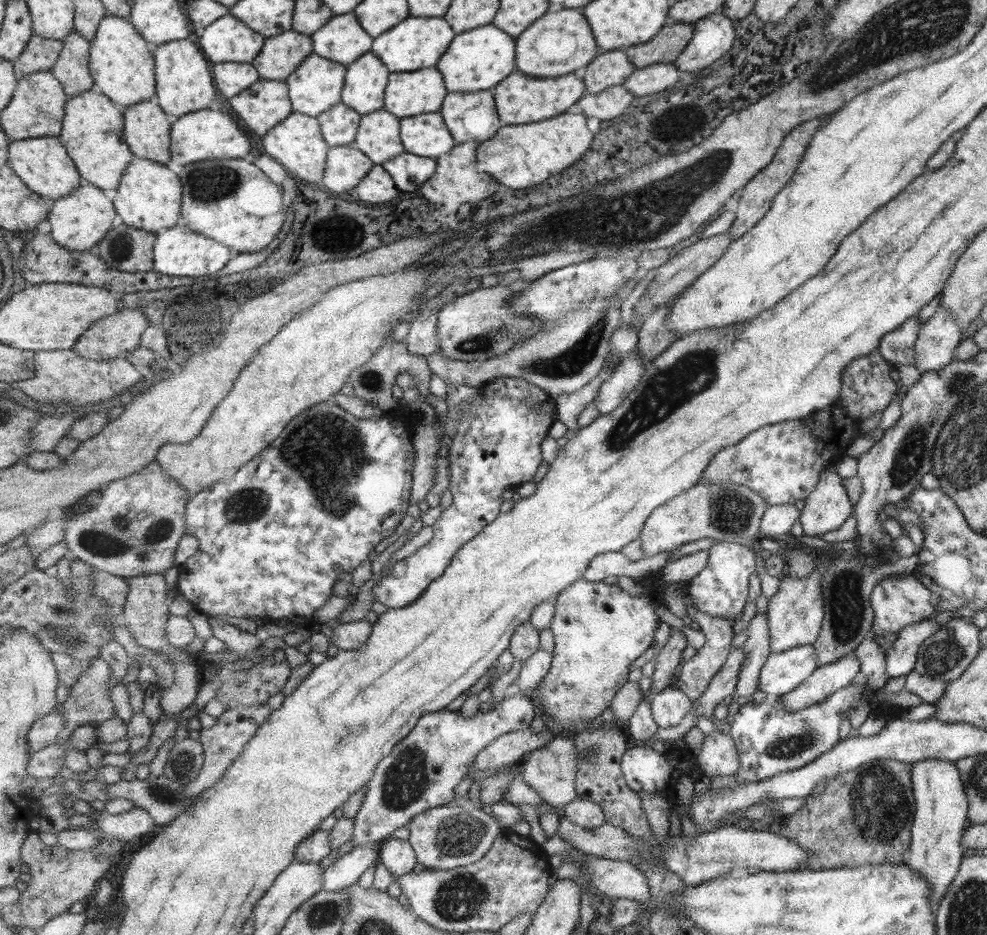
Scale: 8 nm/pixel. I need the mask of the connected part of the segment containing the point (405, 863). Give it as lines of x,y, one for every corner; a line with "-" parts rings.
386,838
379,845
380,862
392,872
393,876
410,873
420,864
418,853
409,839

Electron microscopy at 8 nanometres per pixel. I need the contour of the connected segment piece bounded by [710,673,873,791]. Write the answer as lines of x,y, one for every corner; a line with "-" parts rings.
858,673
846,687
836,690
832,695
799,710
787,710
781,704
782,697
770,697
762,704
750,699
747,704
733,708
734,722
728,733
733,739
740,757
740,766
731,777
710,776
712,791
720,791
722,787
736,787
746,781
761,781
784,771
791,771
811,763
821,754
832,750
840,742
838,730
844,714
849,709
856,710
862,699
864,690
871,689
866,675

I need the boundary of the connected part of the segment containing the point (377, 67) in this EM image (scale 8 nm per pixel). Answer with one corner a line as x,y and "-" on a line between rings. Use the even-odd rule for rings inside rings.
373,51
348,66
347,89
343,102
362,116
385,108
391,68

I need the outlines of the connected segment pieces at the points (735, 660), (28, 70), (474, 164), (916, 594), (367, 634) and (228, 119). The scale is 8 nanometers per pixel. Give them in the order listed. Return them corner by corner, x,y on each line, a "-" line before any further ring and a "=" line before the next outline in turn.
740,648
734,650
727,656
727,662
719,668
714,678
708,683
706,690
700,699
696,700
695,718
712,718
716,707
724,702
729,702
732,694
738,686
740,670
744,666
744,652
=
35,34
24,54
15,60
17,77
21,80
40,71
52,71
64,47
65,40
=
472,141
468,144
458,143
454,151
439,156
437,158
439,170
421,188
424,196
432,202
450,204
450,206
460,208
466,202
480,202
484,198
490,198
492,194
496,194
502,188
502,184
498,182
494,175
478,168
478,150
480,150
480,146
482,146
482,141
=
913,574
887,575
880,580
871,592
873,608
873,636
884,636
888,632
900,632
904,626
910,626
920,620
928,620
936,612
936,606
944,599
941,594
934,594
=
364,618
359,621
342,623
334,630
331,642
344,650
356,650
368,644
375,632
375,623
=
204,109
202,112
196,111
177,118
171,149
176,166
188,166
200,160
246,158
252,150
252,144
242,126
230,114

